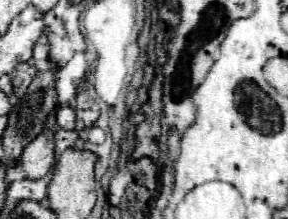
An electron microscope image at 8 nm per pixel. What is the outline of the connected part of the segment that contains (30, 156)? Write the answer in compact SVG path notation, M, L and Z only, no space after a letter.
M47 129L45 131L48 133L40 133L30 145L26 145L22 159L20 159L24 177L32 179L32 181L42 179L54 165L54 133Z

